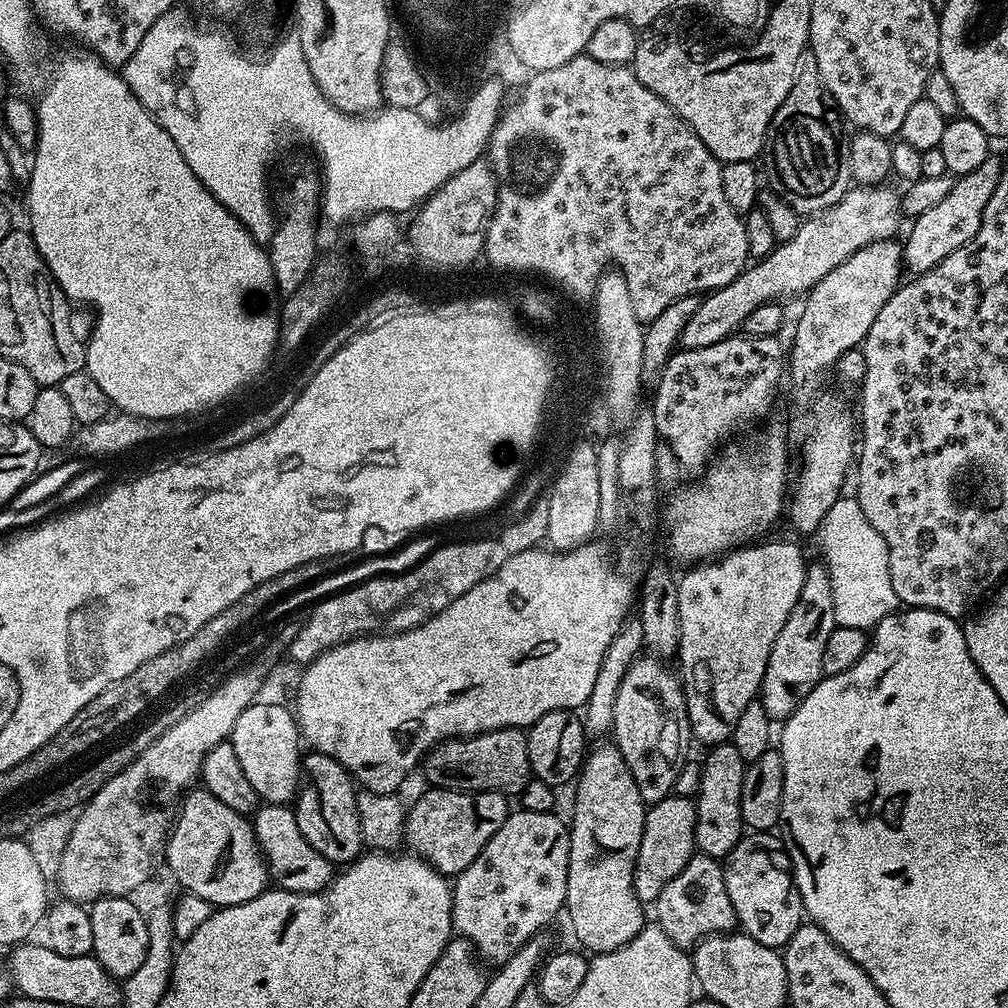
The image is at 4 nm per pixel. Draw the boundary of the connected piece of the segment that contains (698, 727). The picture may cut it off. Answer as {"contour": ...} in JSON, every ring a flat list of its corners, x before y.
{"contour":[[771,540,734,548,719,558,689,567,685,571,689,572,679,577,676,586,680,619,678,672,682,677,692,740,701,740,704,746,731,741,734,726,738,726,738,718,742,718,742,710,757,699,774,638,778,638,782,626,786,626,786,618,790,618,790,610,794,610,794,602,798,602,798,593,802,590,806,559,799,546,788,540]]}

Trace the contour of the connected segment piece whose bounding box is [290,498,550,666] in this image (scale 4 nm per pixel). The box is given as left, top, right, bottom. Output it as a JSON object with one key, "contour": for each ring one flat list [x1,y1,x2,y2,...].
{"contour":[[540,498,532,505,524,516,508,522,497,536,488,536,485,540,472,540,469,544,441,543,419,564,399,574,375,576,371,580,337,592,319,601,309,611,308,621,290,640,290,656,307,666,317,660,323,652,338,646,346,640,355,640,357,636,373,634,391,634,405,632,411,628,419,628,430,618,434,618,454,598,462,598,466,590,478,586,490,574,494,574,514,554,522,554,526,550,545,543,550,518,547,499]]}

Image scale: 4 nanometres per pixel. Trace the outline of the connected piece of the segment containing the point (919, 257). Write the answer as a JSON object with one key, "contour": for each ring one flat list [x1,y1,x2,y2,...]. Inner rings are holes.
{"contour":[[989,154,986,162,978,166,978,170,970,170,970,174,957,176,953,189,946,194,936,206,926,210,921,216,911,221,912,229,908,232,908,241,903,241,904,268,912,274,929,272,942,258,954,254,958,246,970,242,974,234,978,234,978,226,982,226,982,214,986,214,986,202,994,195,1000,177,1001,157]]}

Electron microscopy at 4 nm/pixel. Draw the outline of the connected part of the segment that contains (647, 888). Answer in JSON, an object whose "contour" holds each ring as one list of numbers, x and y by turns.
{"contour":[[673,794,662,798,645,811,642,842,638,846,638,858,632,875,632,885,641,904,655,905,666,882,682,874,682,866,686,866,686,862,690,862,690,858,696,852,695,829,696,805,689,797]]}

